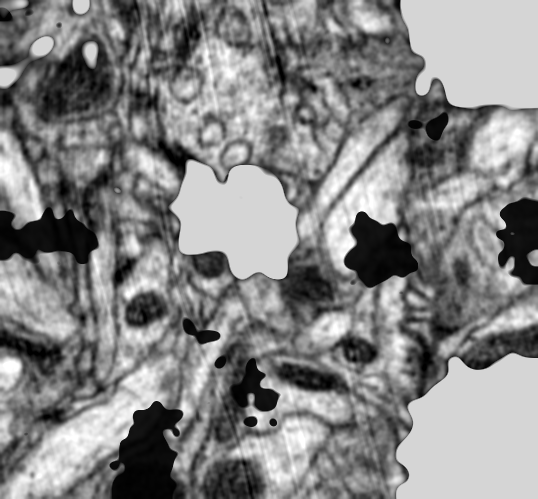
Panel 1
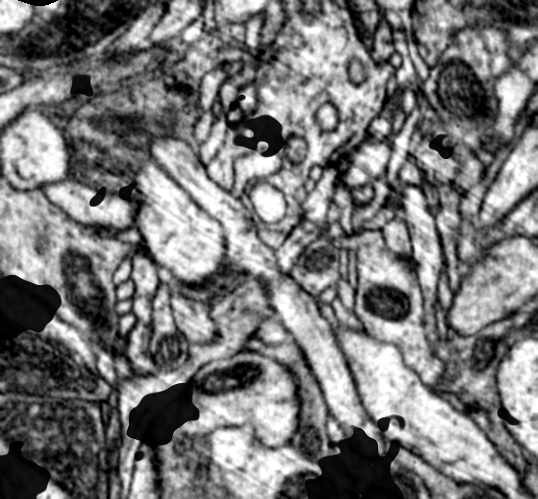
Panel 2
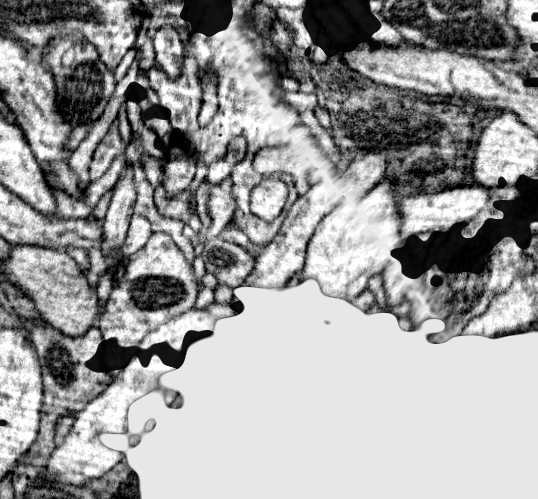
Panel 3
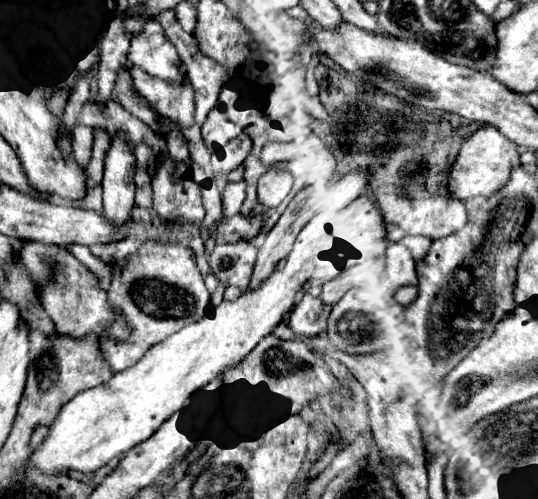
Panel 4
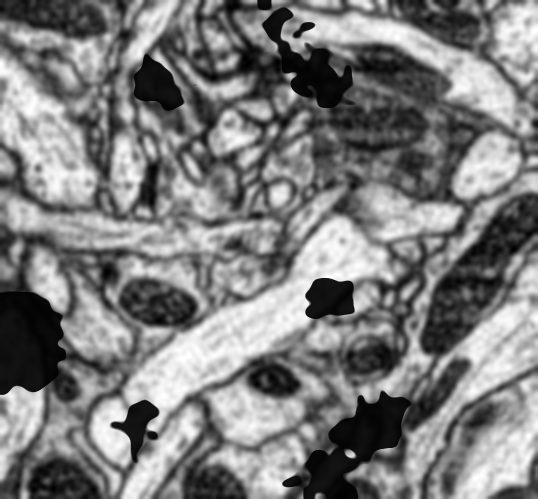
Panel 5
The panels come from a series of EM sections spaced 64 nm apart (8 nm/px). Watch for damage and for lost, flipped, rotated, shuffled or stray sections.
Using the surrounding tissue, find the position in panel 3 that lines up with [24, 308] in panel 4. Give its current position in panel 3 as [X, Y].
[31, 319]

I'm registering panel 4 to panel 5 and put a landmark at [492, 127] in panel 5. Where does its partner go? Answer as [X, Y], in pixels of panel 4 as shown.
[484, 131]

